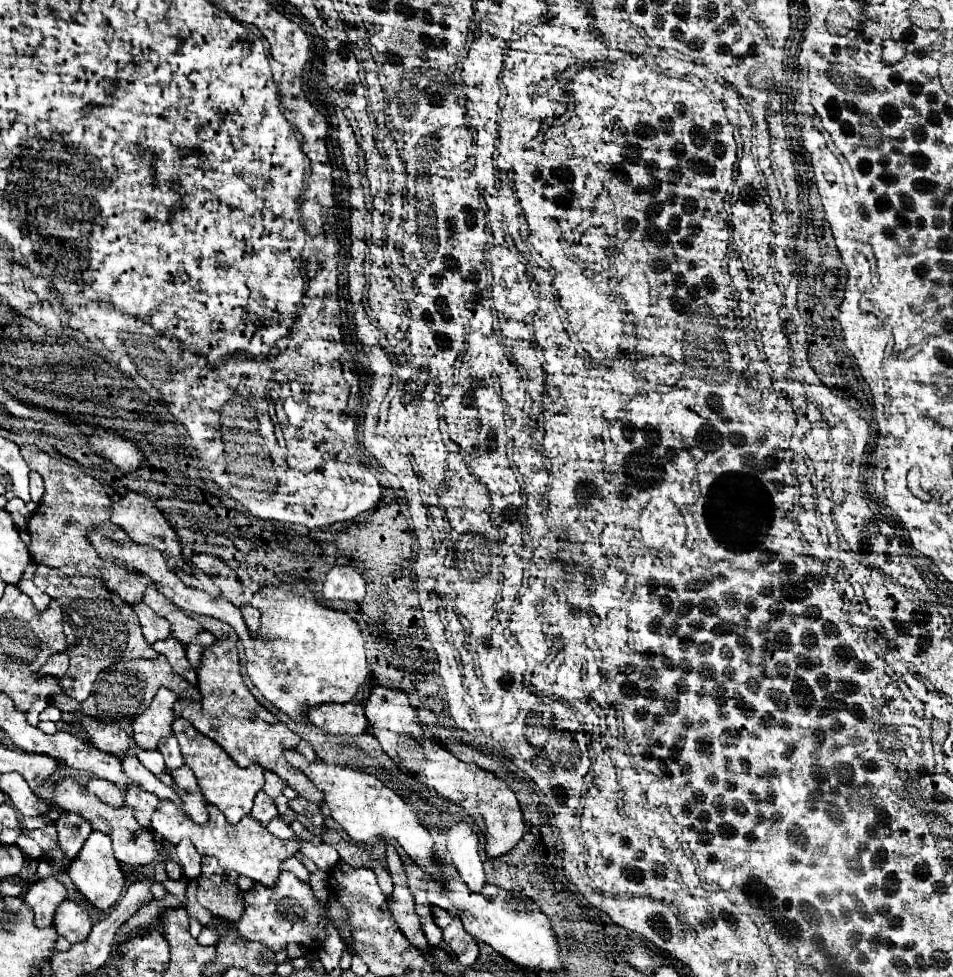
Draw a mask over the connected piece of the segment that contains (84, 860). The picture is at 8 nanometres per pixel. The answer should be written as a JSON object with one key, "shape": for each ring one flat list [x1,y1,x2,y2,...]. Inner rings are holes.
{"shape":[[94,831,88,837,88,841,84,843,84,849,80,851,80,857,76,857,76,861,72,861,72,865,68,867,68,875,74,881,74,885,82,891,82,895,94,907,98,907,102,911,116,905,116,901,122,897,124,885,126,885,124,871,122,871,120,863,114,857,114,851,112,851,112,839,100,831]]}

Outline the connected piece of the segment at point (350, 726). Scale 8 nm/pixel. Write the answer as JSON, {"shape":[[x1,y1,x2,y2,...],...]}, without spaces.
{"shape":[[346,703,346,705,320,705,308,713,308,719,324,729,326,733,338,733,338,735,362,735,370,731,370,723,364,715,364,707,358,703]]}

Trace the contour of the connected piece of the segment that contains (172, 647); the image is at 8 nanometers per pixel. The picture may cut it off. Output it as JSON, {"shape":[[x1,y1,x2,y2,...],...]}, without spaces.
{"shape":[[170,637,168,641,156,641,156,645,152,645,158,653,166,655,172,669,182,675,188,683,192,685,198,685,198,677,196,677,196,671,194,667,190,665,190,661,186,659,186,651,184,651,184,645,180,641,176,641,174,637]]}

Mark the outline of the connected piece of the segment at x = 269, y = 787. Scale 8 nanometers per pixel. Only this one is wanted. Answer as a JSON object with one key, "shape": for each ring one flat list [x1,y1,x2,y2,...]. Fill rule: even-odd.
{"shape":[[266,771,266,785,264,785,264,791,266,791,272,799,276,799,276,797,282,793,284,787,286,787,286,783,284,783,278,775]]}

